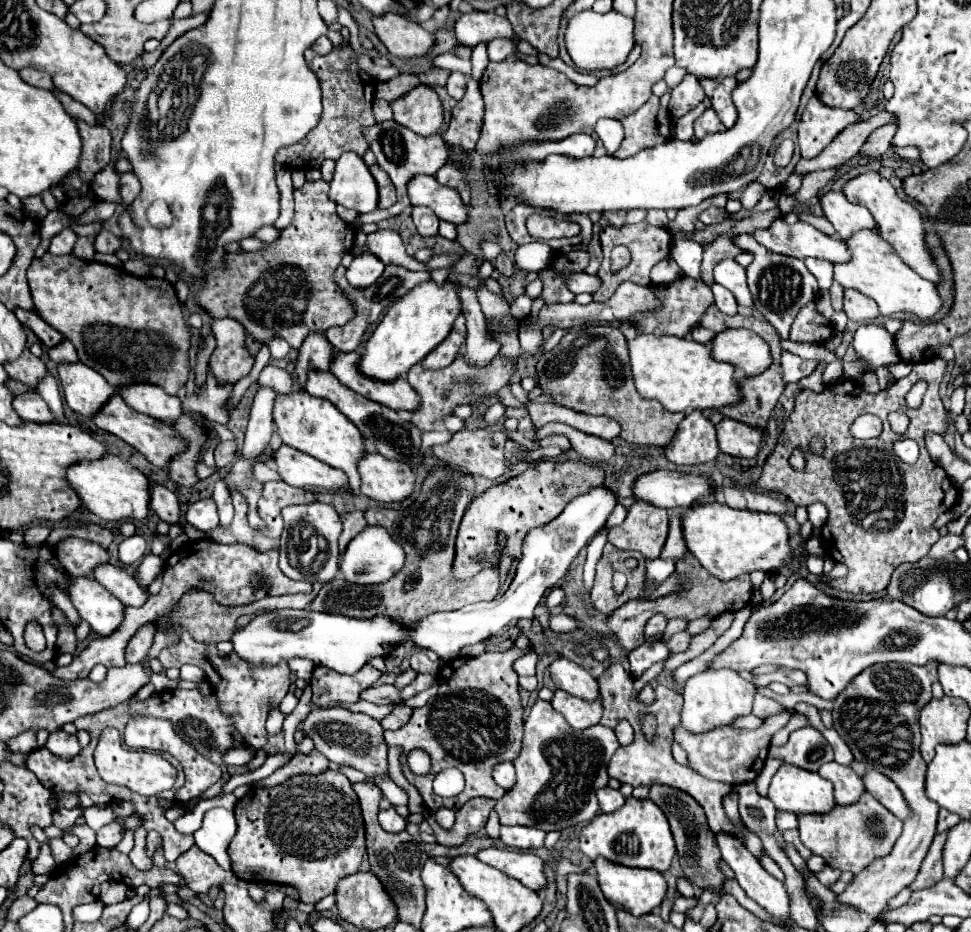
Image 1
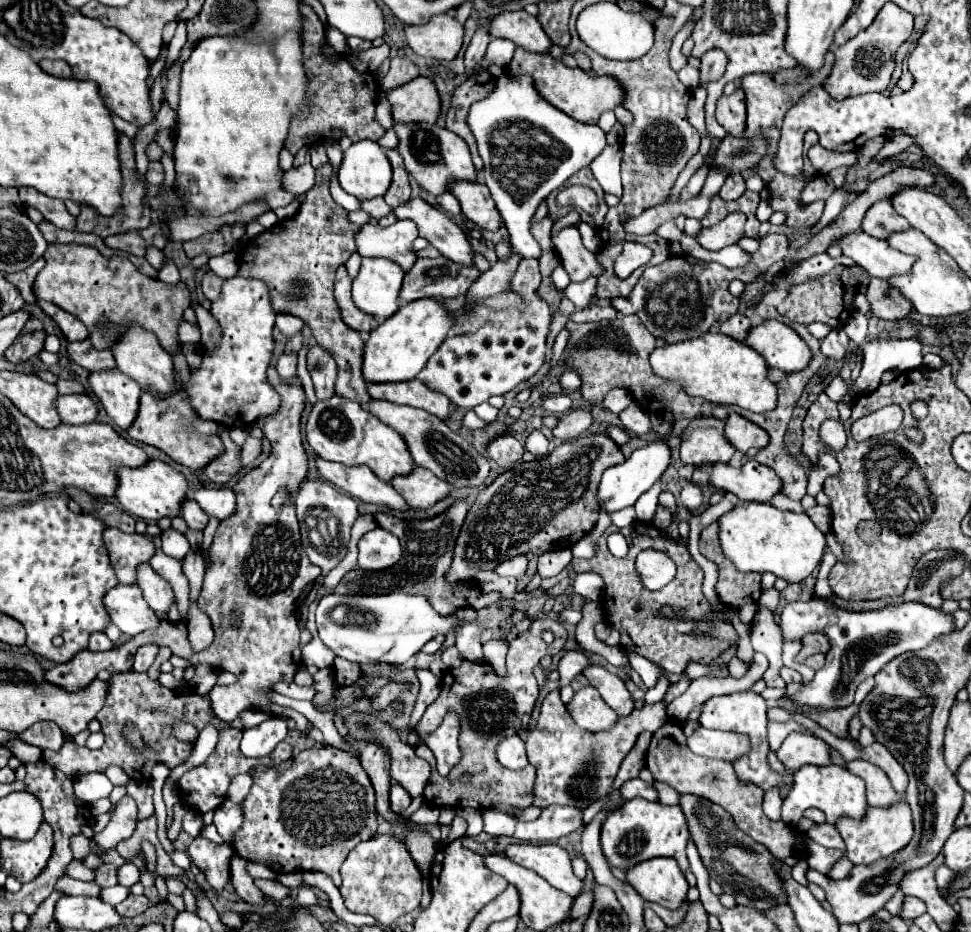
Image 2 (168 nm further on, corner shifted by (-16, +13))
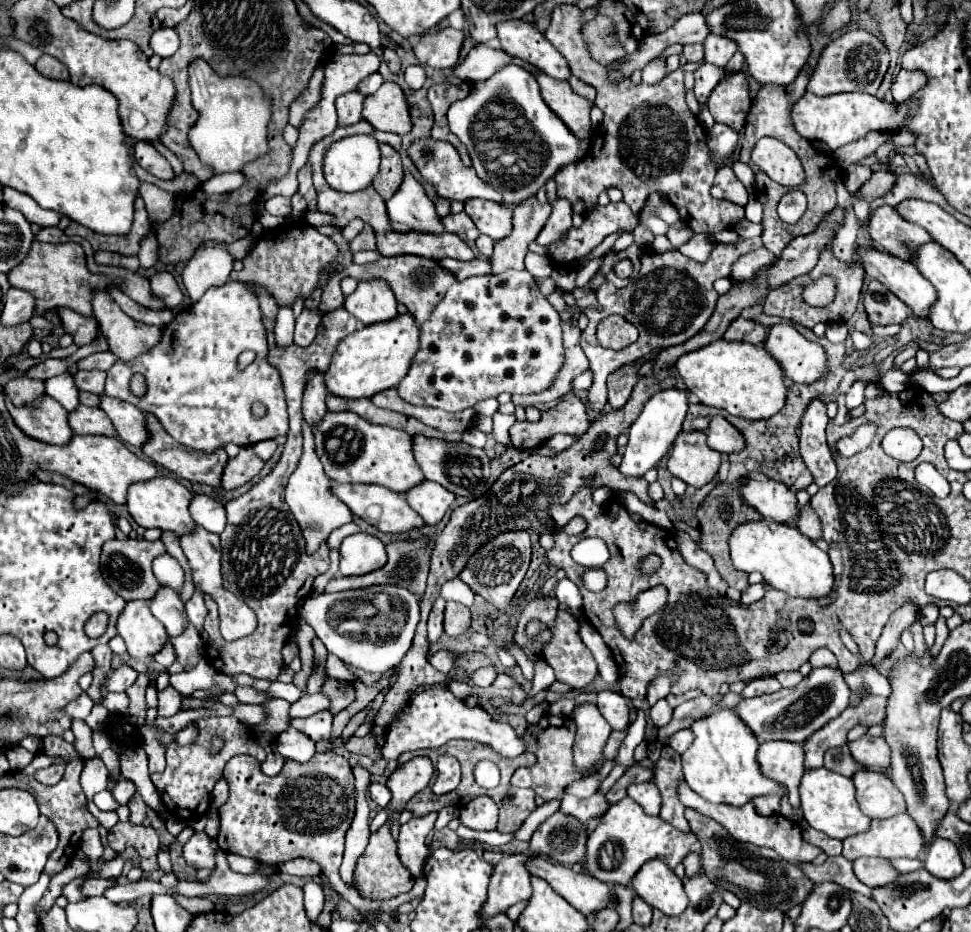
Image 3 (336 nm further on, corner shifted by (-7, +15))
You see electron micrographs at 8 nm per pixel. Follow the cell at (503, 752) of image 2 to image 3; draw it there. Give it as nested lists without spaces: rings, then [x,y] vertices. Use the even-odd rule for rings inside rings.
[[[435,685],[435,687],[425,687],[423,691],[415,693],[409,699],[401,715],[389,725],[387,741],[381,749],[381,755],[385,759],[397,759],[405,751],[441,747],[451,739],[479,741],[483,745],[489,745],[503,759],[515,759],[525,751],[521,737],[511,729],[511,725],[493,719],[483,707],[465,707],[463,701],[457,699],[447,687]]]

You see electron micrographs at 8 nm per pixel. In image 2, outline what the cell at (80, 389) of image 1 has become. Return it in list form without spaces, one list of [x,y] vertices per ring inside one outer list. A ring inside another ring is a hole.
[[[118,369],[102,371],[90,375],[90,389],[120,429],[128,429],[134,423],[142,395],[142,387],[136,381]]]

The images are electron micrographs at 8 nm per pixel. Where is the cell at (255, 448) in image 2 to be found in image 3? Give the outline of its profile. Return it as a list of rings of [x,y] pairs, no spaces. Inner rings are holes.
[[[259,441],[259,443],[255,443],[255,445],[253,445],[255,455],[257,455],[257,457],[261,457],[263,461],[267,461],[267,459],[273,455],[273,451],[275,451],[275,449],[277,449],[275,441]]]

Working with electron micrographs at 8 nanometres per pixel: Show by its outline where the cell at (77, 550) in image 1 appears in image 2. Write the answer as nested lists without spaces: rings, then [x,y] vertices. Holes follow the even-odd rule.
[[[106,529],[104,543],[108,547],[118,581],[128,585],[136,583],[136,567],[140,563],[148,563],[156,553],[156,547],[148,537],[138,533],[126,535],[120,529]]]

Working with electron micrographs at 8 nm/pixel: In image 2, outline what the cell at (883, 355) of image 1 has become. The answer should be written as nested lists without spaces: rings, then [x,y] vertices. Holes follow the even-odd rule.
[[[874,339],[864,343],[862,351],[862,371],[854,381],[854,393],[858,395],[876,391],[882,373],[894,369],[896,365],[900,371],[922,367],[922,345],[918,339]]]

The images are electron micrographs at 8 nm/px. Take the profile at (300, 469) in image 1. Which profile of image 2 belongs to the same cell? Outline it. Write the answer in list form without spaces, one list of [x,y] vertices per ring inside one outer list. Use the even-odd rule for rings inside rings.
[[[316,457],[316,469],[320,475],[332,483],[334,487],[342,489],[350,497],[356,497],[364,503],[384,505],[390,511],[408,511],[408,503],[390,483],[384,483],[382,479],[376,479],[372,471],[364,465],[360,467],[346,467],[342,463],[332,463]]]

